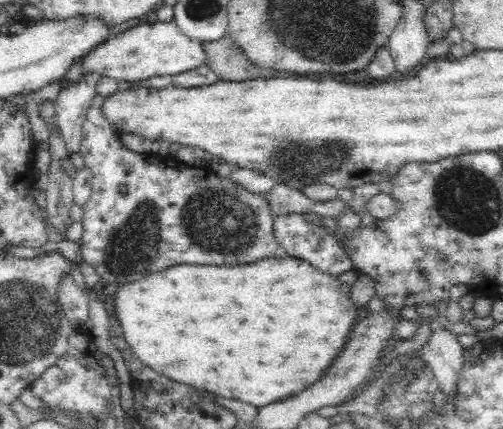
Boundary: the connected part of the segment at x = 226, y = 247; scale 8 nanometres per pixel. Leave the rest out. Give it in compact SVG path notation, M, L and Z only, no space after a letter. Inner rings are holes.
M97 94L88 107L87 117L83 124L81 147L79 150L80 155L84 157L85 167L90 169L93 175L93 184L91 185L90 199L81 207L81 212L84 216L81 224L83 225L83 234L81 240L78 242L80 254L83 262L88 262L90 266L94 266L94 270L99 274L100 279L106 282L117 282L119 285L128 282L140 280L152 272L164 270L174 265L214 265L221 266L234 266L239 264L252 264L264 259L280 257L284 255L281 246L278 245L276 237L274 237L274 220L275 216L270 211L270 202L266 196L258 193L246 191L242 185L238 185L232 179L220 177L216 175L208 166L186 165L179 162L173 156L160 156L158 152L148 151L147 153L137 153L133 150L126 148L113 130L110 121L104 116L102 112L102 103L105 98Z

